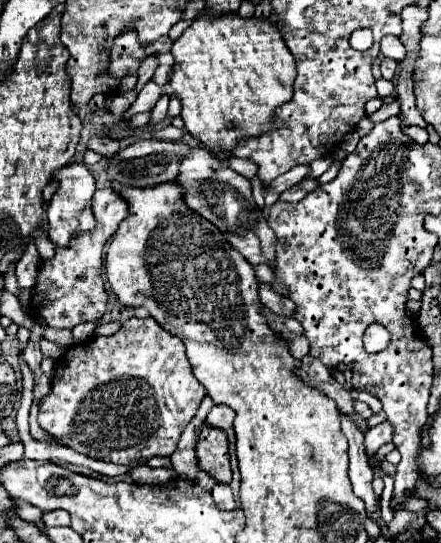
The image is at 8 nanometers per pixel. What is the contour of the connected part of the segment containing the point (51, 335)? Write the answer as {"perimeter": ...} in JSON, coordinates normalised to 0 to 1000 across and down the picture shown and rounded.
{"perimeter":[[[104,602],[100,624],[122,624],[122,632],[159,635],[163,632],[163,610],[159,606],[113,606],[113,602]]]}

